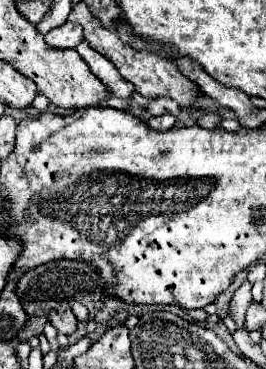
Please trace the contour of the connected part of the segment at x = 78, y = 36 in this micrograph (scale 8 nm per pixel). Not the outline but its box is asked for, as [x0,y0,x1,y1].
[44,22,82,50]

